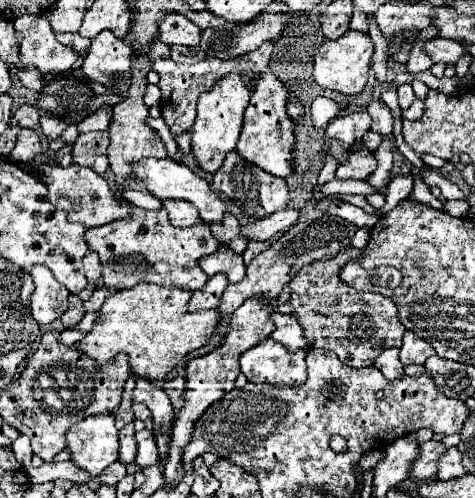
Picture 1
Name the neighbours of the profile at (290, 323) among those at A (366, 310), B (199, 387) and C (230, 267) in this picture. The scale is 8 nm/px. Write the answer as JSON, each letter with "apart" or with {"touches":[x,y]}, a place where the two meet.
{"A":{"touches":[302,329]},"B":{"touches":[272,322]},"C":"apart"}

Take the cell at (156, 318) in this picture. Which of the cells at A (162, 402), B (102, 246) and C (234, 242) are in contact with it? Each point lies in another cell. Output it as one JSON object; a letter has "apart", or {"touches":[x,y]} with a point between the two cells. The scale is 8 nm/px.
{"A":{"touches":[144,378]},"B":{"touches":[156,284]},"C":"apart"}

